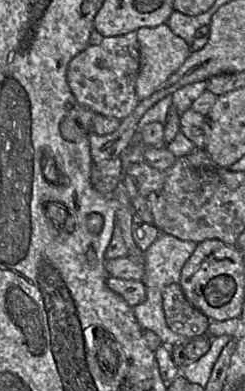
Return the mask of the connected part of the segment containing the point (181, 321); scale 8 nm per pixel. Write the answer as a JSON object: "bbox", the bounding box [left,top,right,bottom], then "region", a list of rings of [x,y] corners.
{"bbox":[162,283,210,338],"region":[[[179,283],[166,286],[162,292],[167,326],[187,338],[206,335],[210,320],[186,299]]]}

